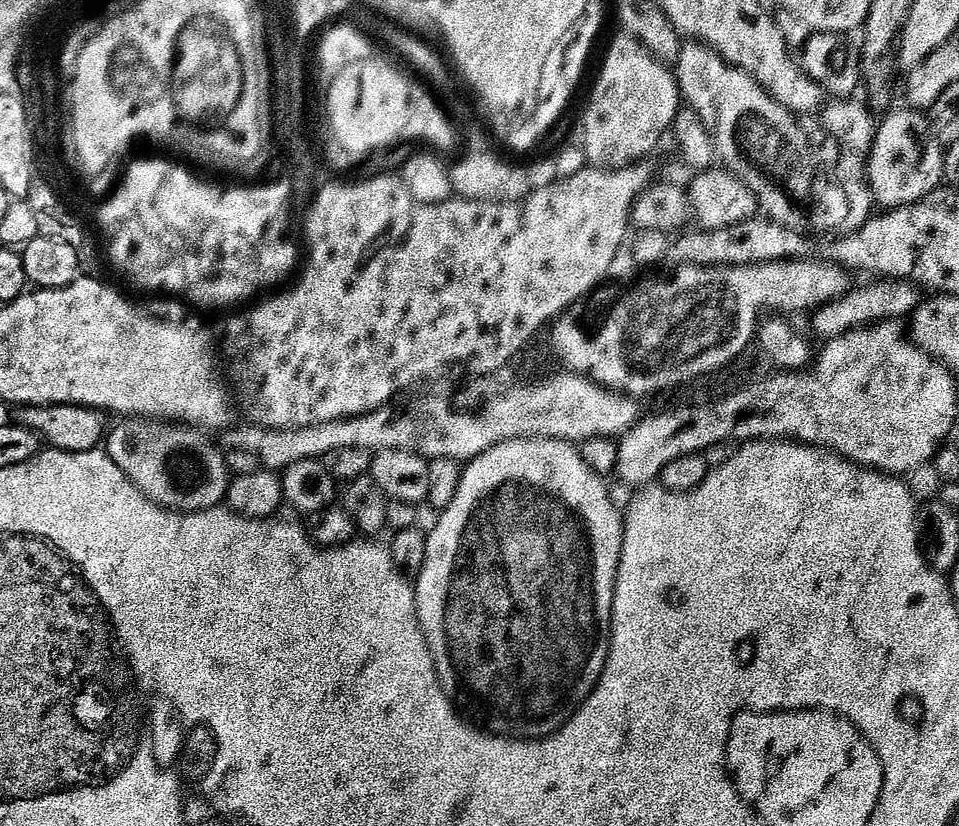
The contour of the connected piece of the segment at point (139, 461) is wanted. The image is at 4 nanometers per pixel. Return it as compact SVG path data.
M124 418L119 422L121 424L113 432L111 429L107 433L107 454L126 473L132 485L149 500L176 514L199 514L208 508L217 507L227 497L230 473L225 453L219 447L216 449L204 437L207 435L203 431L176 422L161 422L155 418Z

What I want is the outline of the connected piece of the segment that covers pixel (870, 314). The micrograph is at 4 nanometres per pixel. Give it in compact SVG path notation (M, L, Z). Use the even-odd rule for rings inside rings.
M877 279L861 288L853 287L841 298L831 304L824 304L811 313L812 328L821 336L821 341L837 340L855 328L866 328L874 324L904 322L917 312L922 303L922 292L911 280Z

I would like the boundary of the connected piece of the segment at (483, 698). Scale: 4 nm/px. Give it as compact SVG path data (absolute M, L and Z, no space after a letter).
M511 440L505 444L494 446L486 450L481 456L476 456L473 460L467 461L464 477L460 480L460 485L456 488L456 493L452 496L452 501L448 504L448 509L440 516L440 521L433 526L432 532L427 533L428 545L426 546L426 562L422 566L420 575L415 577L414 591L416 594L416 616L420 620L420 629L424 632L424 637L428 643L428 649L432 651L432 661L436 663L436 673L440 676L440 685L444 687L444 692L452 702L452 707L468 721L469 724L489 733L507 736L509 738L543 738L551 736L565 722L581 708L586 702L586 698L596 689L596 683L600 681L602 670L606 666L608 657L608 642L612 639L612 603L614 602L614 590L616 589L616 575L620 565L620 555L622 554L622 542L624 541L624 521L621 509L616 509L614 501L608 497L608 488L601 477L595 476L586 466L582 458L580 448L577 445L569 444L567 440Z

